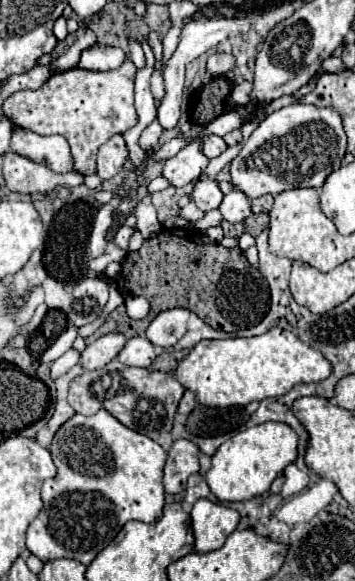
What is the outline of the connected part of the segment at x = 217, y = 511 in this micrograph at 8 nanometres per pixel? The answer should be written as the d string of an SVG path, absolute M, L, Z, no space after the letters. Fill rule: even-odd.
M198 499L190 511L190 517L192 517L192 531L194 531L194 549L198 553L208 553L208 551L216 551L224 545L226 537L236 531L238 523L240 523L240 513L236 509L230 509L222 503L212 503L208 499Z

